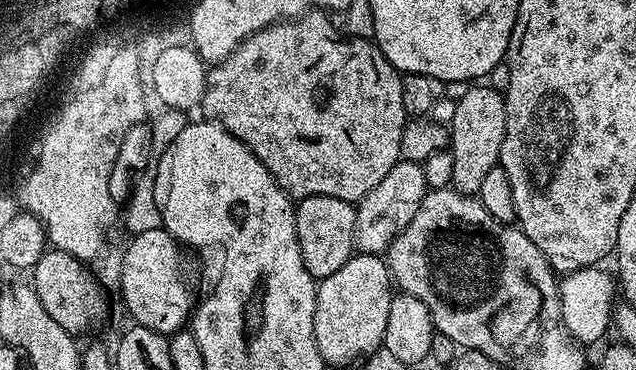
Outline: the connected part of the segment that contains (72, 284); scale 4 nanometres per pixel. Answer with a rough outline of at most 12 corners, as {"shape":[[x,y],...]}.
{"shape":[[48,249],[32,268],[60,329],[96,326],[106,295],[83,260]]}

